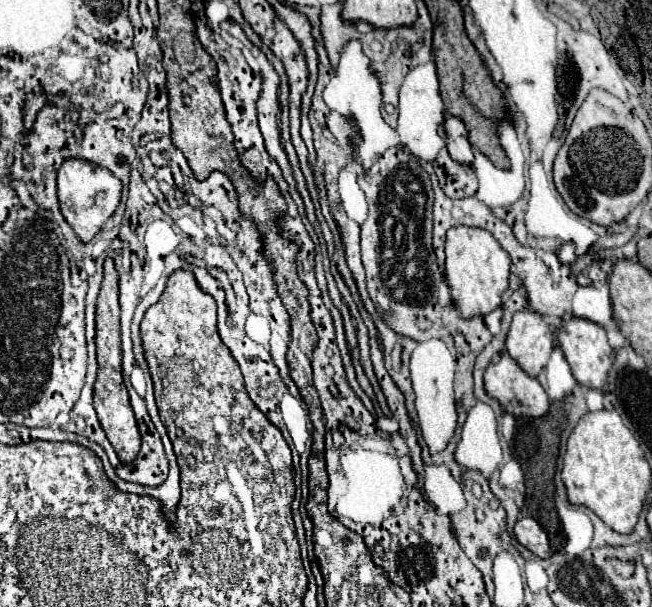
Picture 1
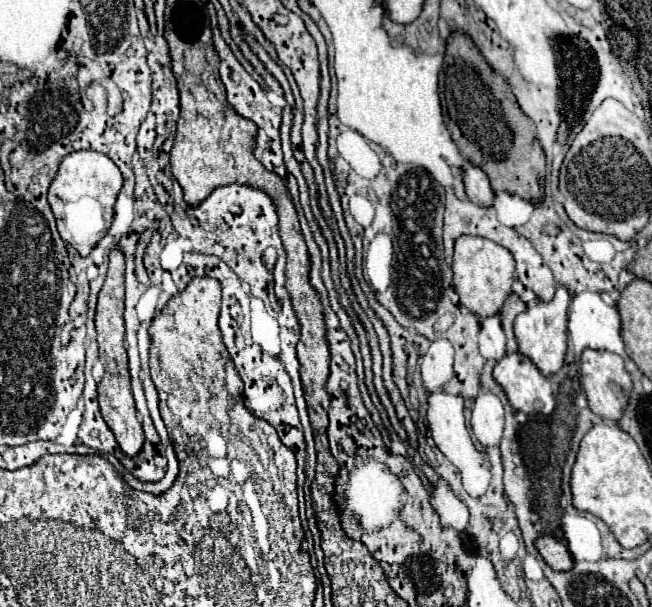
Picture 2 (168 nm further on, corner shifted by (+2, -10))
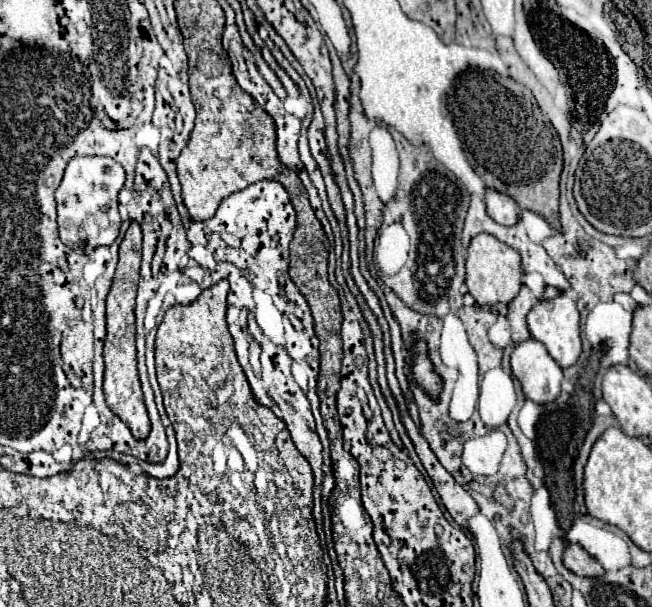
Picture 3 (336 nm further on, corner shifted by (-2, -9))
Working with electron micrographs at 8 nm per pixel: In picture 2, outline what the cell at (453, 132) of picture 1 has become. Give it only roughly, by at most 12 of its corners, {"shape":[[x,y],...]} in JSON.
{"shape":[[481,167],[463,169],[465,193],[475,205],[491,205],[493,189]]}

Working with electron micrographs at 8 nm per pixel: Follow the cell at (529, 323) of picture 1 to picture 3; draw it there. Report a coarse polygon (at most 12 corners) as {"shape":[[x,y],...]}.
{"shape":[[567,294],[541,300],[529,332],[561,368],[581,354],[579,310]]}

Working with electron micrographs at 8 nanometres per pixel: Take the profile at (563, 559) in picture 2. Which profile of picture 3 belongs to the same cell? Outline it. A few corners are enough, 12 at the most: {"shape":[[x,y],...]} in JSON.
{"shape":[[569,544],[565,566],[577,576],[599,578],[603,566],[579,544]]}

